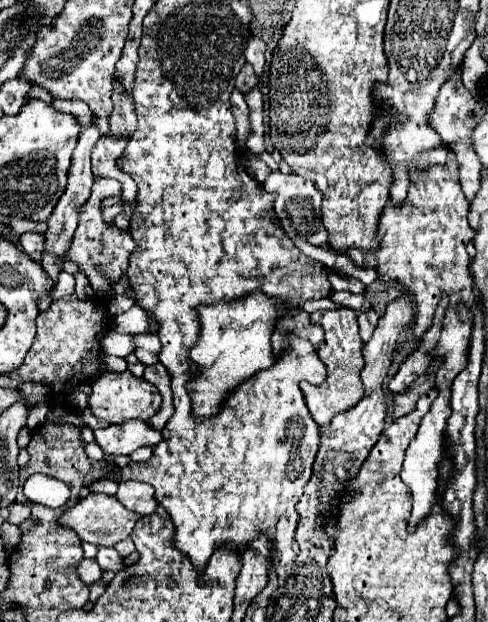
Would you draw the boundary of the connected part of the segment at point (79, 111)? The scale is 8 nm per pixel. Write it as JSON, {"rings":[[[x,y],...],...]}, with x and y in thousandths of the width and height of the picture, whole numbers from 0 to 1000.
{"rings":[[[115,159],[115,162],[107,162],[102,169],[107,169],[115,178],[123,178],[123,182],[143,182],[143,185],[152,185],[156,195],[164,198],[164,207],[168,207],[172,201],[180,201],[180,195],[189,195],[189,178],[184,178],[180,169],[168,166],[168,162]]]}

